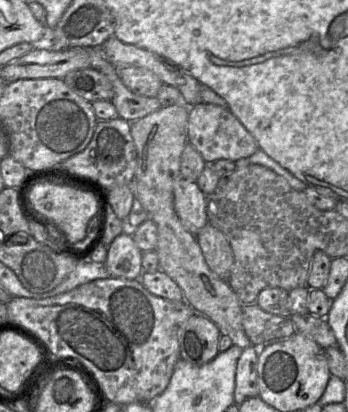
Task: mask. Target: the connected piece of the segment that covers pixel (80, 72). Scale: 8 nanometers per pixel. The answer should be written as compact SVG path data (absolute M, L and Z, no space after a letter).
M91 67L71 71L62 79L76 94L91 103L111 101L114 96L113 85L107 76Z

